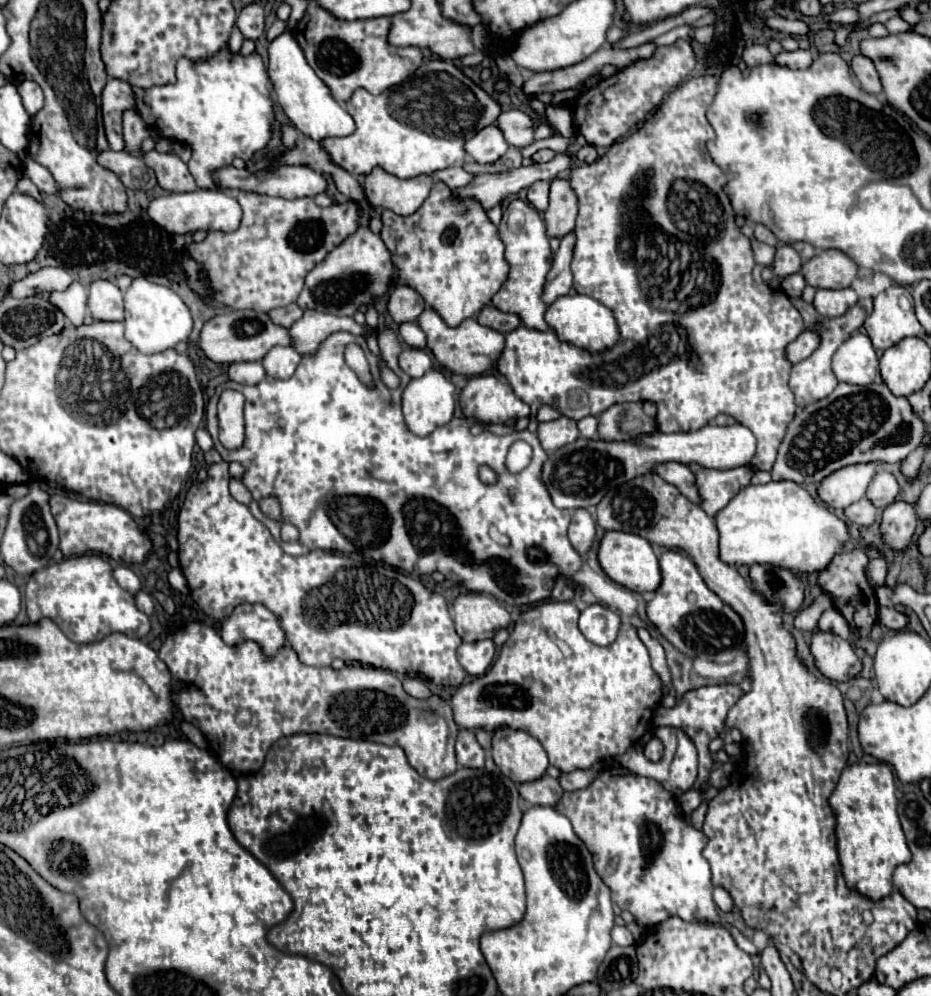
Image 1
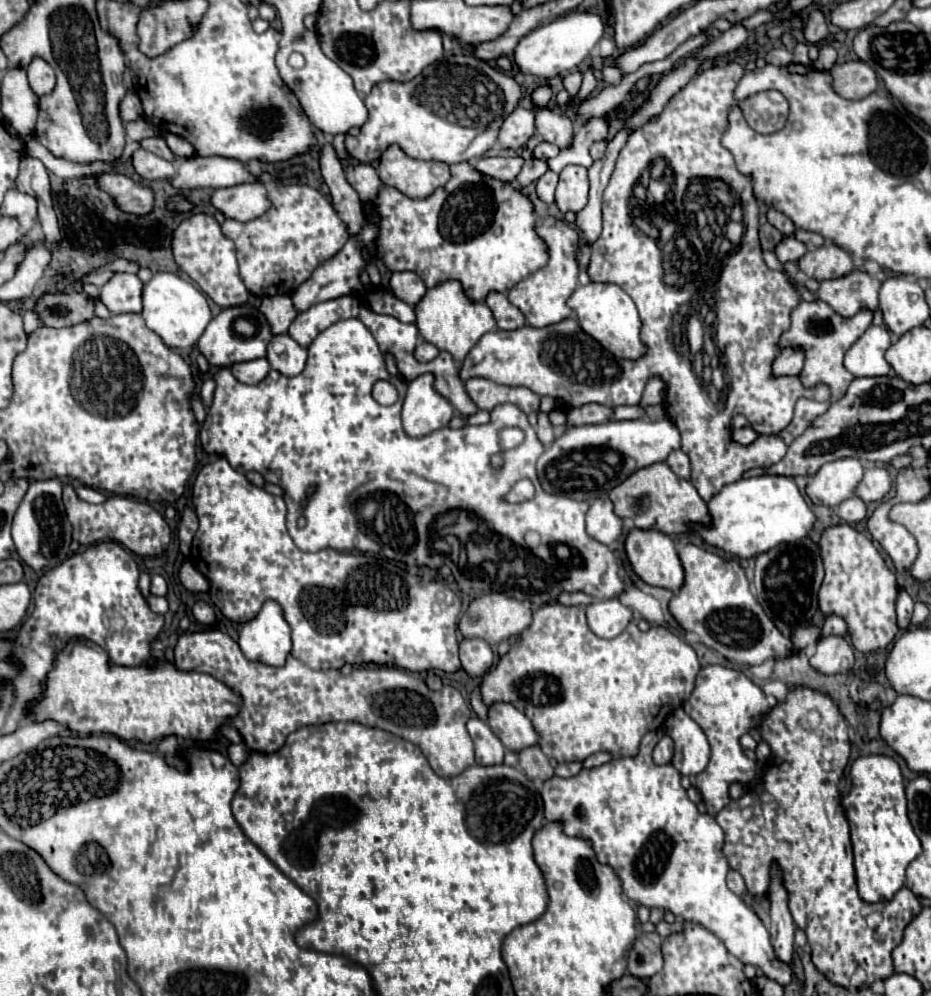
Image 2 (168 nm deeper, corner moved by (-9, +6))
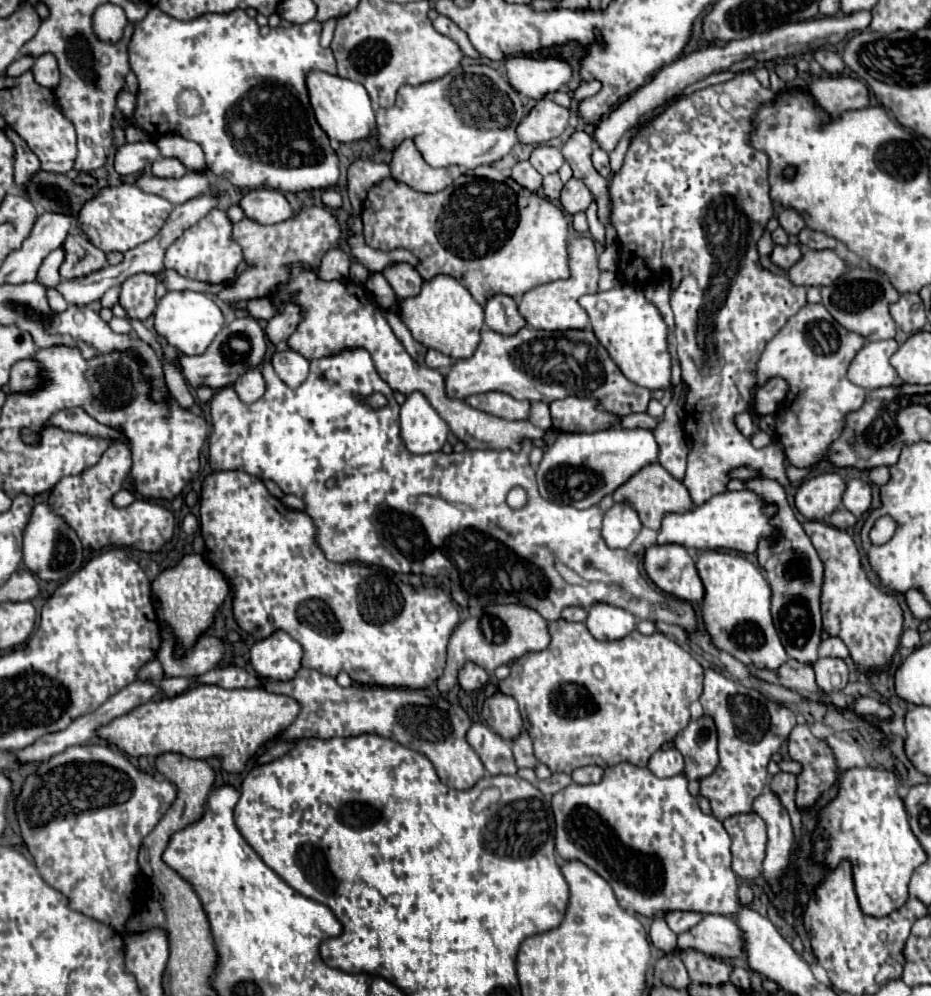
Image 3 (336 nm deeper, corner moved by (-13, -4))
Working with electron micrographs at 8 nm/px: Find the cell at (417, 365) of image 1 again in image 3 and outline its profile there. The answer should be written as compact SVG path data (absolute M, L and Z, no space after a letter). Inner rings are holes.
M428 349L428 353L426 353L426 365L428 365L430 369L446 371L446 369L450 369L452 363L454 363L452 357L446 357L446 355L442 355L442 353L434 351L434 349Z

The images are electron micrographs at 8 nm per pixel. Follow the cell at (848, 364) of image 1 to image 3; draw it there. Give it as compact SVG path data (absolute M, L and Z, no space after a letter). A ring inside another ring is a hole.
M894 339L868 341L848 367L848 379L864 389L890 387L896 383L896 371L890 365L890 357L896 353L898 343Z

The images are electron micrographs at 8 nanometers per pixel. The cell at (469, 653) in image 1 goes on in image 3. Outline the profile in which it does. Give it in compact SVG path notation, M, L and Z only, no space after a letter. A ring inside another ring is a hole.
M468 661L468 663L464 663L464 667L458 673L458 683L464 691L476 691L488 683L488 673L480 665Z

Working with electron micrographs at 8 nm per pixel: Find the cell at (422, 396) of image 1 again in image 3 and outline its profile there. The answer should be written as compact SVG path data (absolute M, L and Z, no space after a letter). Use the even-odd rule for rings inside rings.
M414 391L400 411L400 433L406 449L414 455L440 451L448 439L448 425L428 399Z

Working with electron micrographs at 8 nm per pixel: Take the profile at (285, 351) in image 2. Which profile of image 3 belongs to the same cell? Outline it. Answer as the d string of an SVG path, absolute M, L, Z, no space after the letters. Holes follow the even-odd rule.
M286 349L286 351L276 351L272 355L272 365L276 375L288 385L288 387L298 387L306 381L308 377L308 359L304 359L300 353Z

